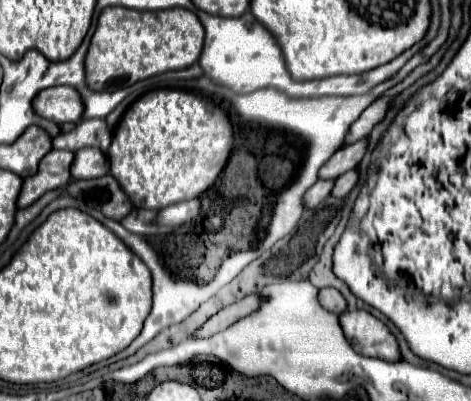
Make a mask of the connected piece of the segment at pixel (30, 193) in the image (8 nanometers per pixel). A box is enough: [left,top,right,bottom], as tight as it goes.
[19,150,73,208]

